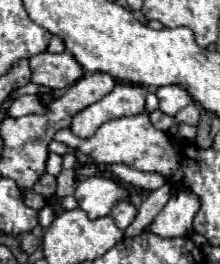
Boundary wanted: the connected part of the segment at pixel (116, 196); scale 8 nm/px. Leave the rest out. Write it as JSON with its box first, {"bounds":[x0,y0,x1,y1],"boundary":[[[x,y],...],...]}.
{"bounds":[74,176,128,220],"boundary":[[[90,176],[78,182],[74,198],[78,200],[78,206],[94,220],[110,214],[112,206],[126,198],[128,192],[126,188],[106,176]]]}

